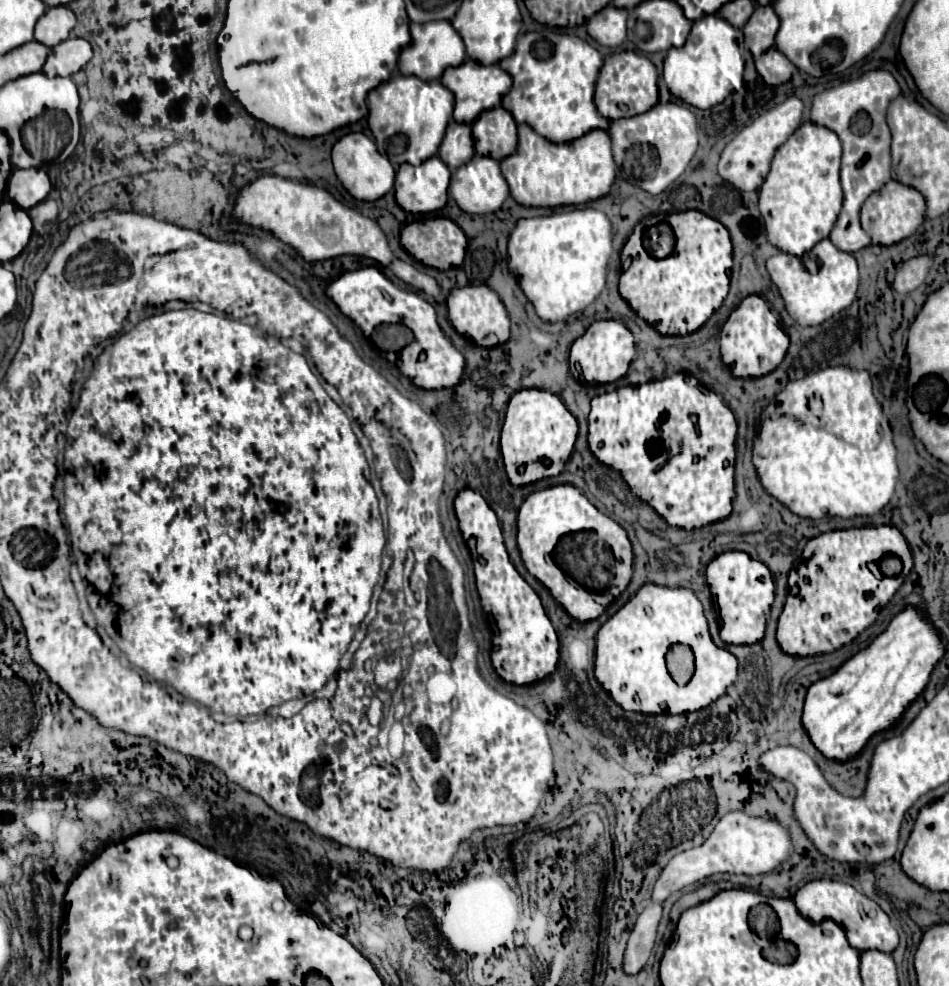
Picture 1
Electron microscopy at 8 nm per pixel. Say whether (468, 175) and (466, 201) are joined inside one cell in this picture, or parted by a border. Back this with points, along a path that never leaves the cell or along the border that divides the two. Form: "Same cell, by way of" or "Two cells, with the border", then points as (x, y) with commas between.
Same cell, by way of (465, 188)

